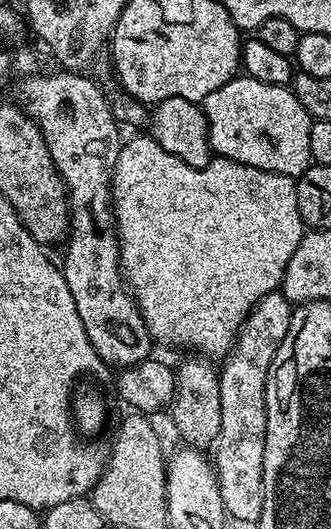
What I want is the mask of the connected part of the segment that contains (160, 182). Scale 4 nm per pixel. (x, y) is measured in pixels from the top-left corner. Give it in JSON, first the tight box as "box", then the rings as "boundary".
{"box":[113,134,307,358],"boundary":[[[137,134],[134,140],[126,139],[121,145],[121,153],[115,162],[113,171],[113,221],[117,224],[117,245],[121,255],[121,274],[139,310],[143,314],[143,322],[147,326],[149,335],[158,345],[170,344],[173,348],[190,348],[190,353],[200,354],[205,358],[228,357],[233,350],[243,322],[252,310],[267,294],[278,291],[281,279],[287,270],[287,262],[291,262],[291,254],[295,254],[295,246],[305,237],[307,231],[299,214],[297,201],[297,186],[292,176],[275,174],[267,170],[259,170],[255,166],[240,164],[234,160],[213,158],[202,169],[191,166],[163,150],[159,142],[153,140],[149,134]]]}

